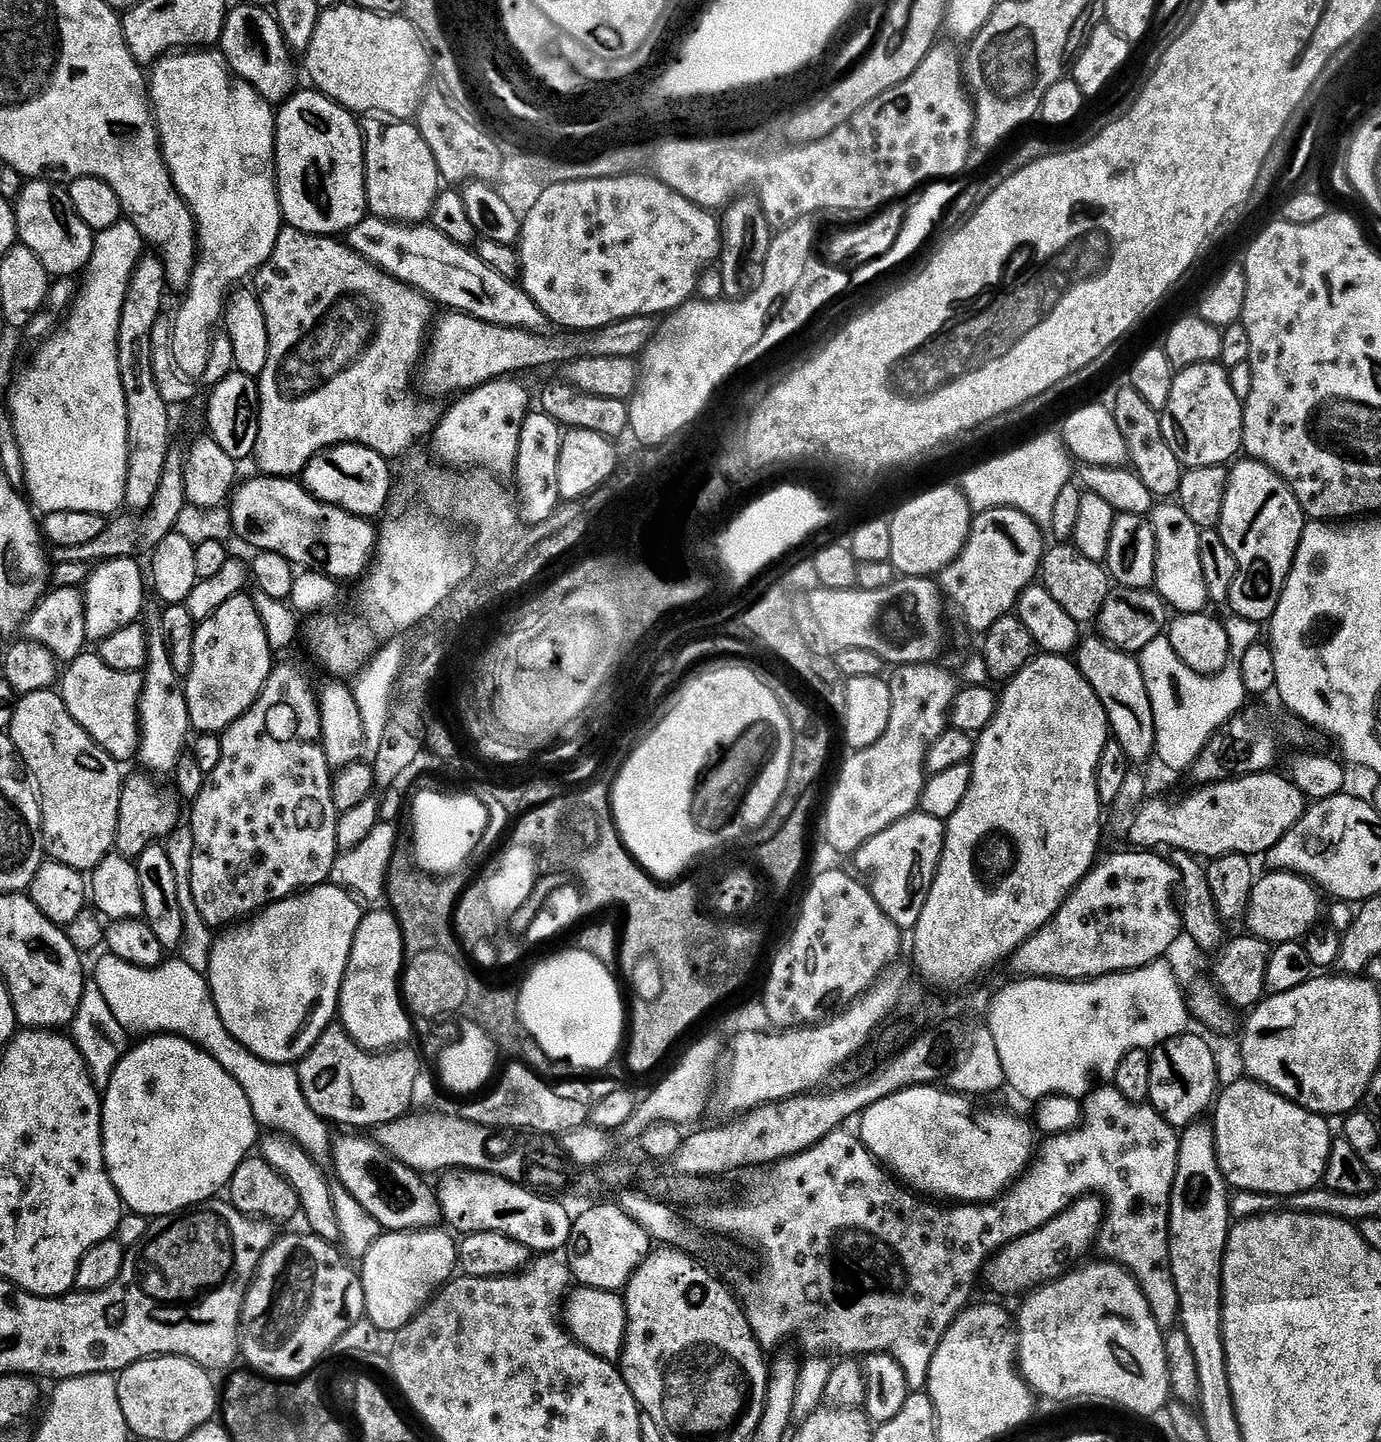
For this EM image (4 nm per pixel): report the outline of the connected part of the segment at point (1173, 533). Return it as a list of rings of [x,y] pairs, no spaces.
[[[1160,502],[1153,507],[1150,513],[1152,529],[1150,535],[1156,542],[1156,583],[1155,591],[1159,592],[1164,603],[1168,605],[1173,613],[1183,614],[1185,612],[1202,612],[1209,607],[1208,587],[1206,578],[1202,574],[1202,558],[1198,558],[1198,542],[1202,529],[1196,525],[1186,514],[1186,510],[1180,508],[1176,502]]]

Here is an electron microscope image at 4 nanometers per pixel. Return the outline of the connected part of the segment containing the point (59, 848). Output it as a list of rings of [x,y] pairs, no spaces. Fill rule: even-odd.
[[[56,690],[20,696],[10,735],[23,767],[29,773],[36,772],[34,784],[44,816],[45,853],[74,870],[91,873],[107,856],[113,855],[116,847],[121,765],[78,726]]]

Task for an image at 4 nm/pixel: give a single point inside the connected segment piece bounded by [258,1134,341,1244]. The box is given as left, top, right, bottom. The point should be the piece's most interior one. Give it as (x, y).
(307, 1179)

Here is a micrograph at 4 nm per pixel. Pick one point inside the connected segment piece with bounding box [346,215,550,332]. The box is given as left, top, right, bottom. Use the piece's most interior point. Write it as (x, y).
(419, 255)

